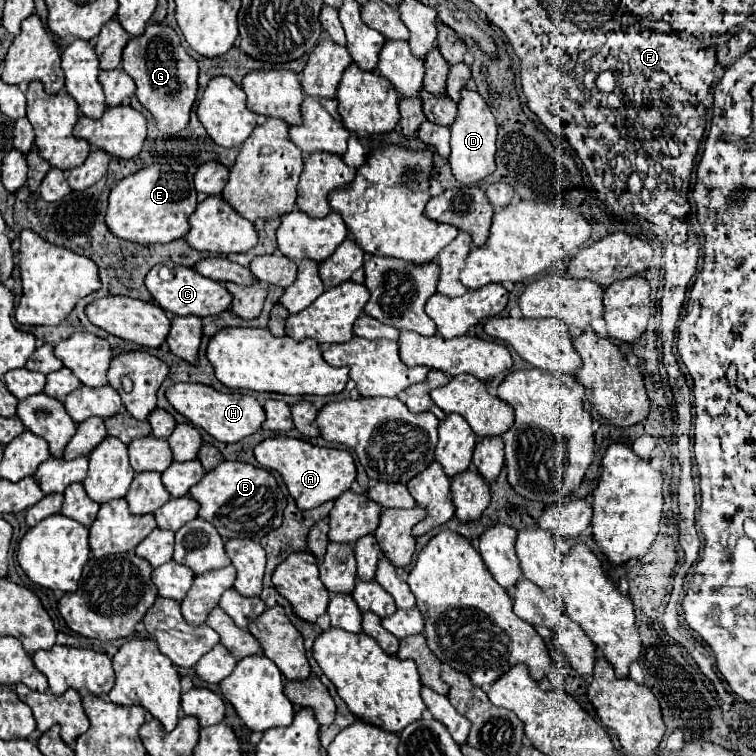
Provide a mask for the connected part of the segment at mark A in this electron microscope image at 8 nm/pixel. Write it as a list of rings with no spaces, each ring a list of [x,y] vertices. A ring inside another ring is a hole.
[[[291,437],[265,439],[255,447],[255,459],[263,467],[275,469],[283,477],[289,495],[295,499],[297,507],[303,511],[315,509],[327,501],[335,501],[339,495],[349,491],[351,483],[357,477],[355,461],[345,449],[315,447],[311,443],[291,439]]]

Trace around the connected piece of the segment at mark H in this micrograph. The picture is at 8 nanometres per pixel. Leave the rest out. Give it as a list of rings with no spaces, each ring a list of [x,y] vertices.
[[[175,383],[165,391],[171,407],[185,415],[193,425],[205,429],[213,439],[221,443],[237,443],[253,435],[265,421],[265,411],[253,395],[247,393],[219,393],[201,383]]]

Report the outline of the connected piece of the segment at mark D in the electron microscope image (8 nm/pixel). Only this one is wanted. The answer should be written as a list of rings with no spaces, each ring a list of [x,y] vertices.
[[[461,91],[461,103],[459,103],[459,115],[455,123],[451,125],[451,155],[449,165],[457,181],[463,185],[475,185],[477,181],[489,177],[495,171],[495,139],[497,139],[497,125],[495,117],[489,109],[489,105],[483,101],[483,97],[475,91]]]

